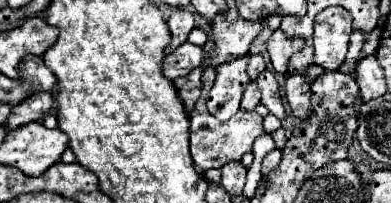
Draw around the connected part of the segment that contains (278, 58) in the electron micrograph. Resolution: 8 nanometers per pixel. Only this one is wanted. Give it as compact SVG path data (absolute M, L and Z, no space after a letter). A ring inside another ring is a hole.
M282 30L272 32L270 40L268 40L268 54L272 60L272 66L278 74L286 74L286 62L290 60L290 56L298 50L304 48L304 38L296 36L296 38L288 38Z

